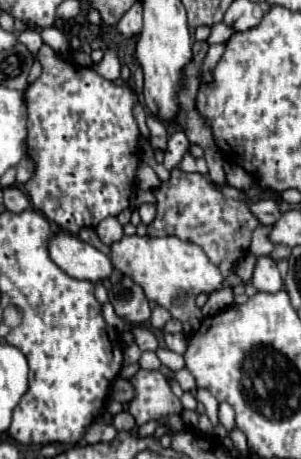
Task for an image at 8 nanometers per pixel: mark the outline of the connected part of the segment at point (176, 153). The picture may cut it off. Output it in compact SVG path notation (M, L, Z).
M176 131L170 139L168 139L168 149L166 149L166 157L164 157L164 167L168 171L176 169L186 153L186 149L190 147L188 137L184 135L184 131Z

